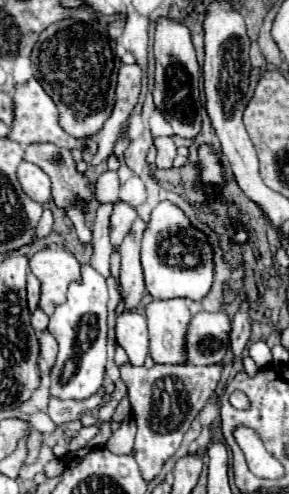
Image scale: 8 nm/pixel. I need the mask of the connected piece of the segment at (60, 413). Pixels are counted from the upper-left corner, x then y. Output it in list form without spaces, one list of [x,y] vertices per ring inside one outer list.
[[[100,387],[92,397],[84,399],[84,401],[60,401],[58,397],[52,397],[50,403],[48,403],[48,409],[46,413],[50,415],[50,419],[56,423],[56,425],[64,425],[68,421],[76,421],[80,419],[80,415],[84,411],[92,411],[96,407],[102,405],[106,397],[106,391],[104,387]]]

